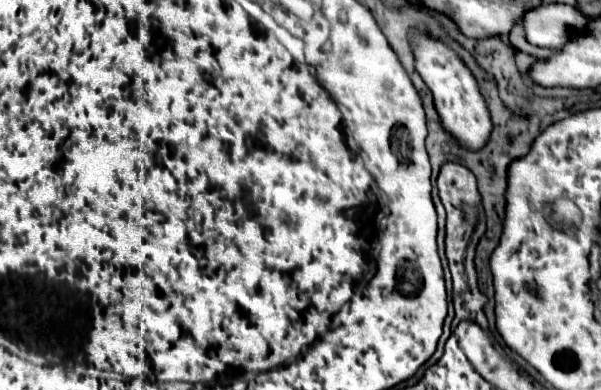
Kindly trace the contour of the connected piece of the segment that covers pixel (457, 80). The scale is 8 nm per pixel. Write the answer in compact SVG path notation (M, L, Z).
M414 30L414 34L412 34L412 50L416 56L416 70L420 72L420 76L424 78L424 82L428 84L428 88L434 94L434 104L442 118L444 128L464 148L480 150L492 132L492 120L490 120L490 112L486 108L486 102L478 90L478 84L476 84L472 72L446 44L442 44L426 34L420 34L418 30Z

